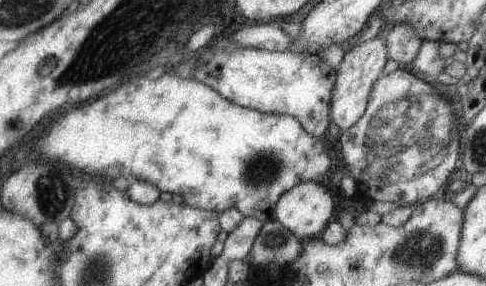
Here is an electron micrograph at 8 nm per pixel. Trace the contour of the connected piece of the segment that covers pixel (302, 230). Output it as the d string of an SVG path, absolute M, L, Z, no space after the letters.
M300 182L282 194L274 205L273 214L275 220L304 242L307 239L322 237L324 228L334 216L334 198L332 200L332 193L322 182Z

